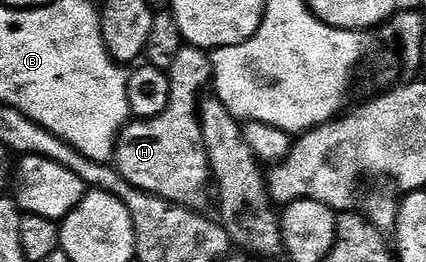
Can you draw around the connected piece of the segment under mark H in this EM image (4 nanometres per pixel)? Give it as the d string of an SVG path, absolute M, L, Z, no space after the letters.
M183 46L168 75L170 97L164 114L151 120L131 119L116 137L112 164L132 186L170 204L202 210L212 200L212 173L200 134L198 105L212 80L210 57L201 48Z

